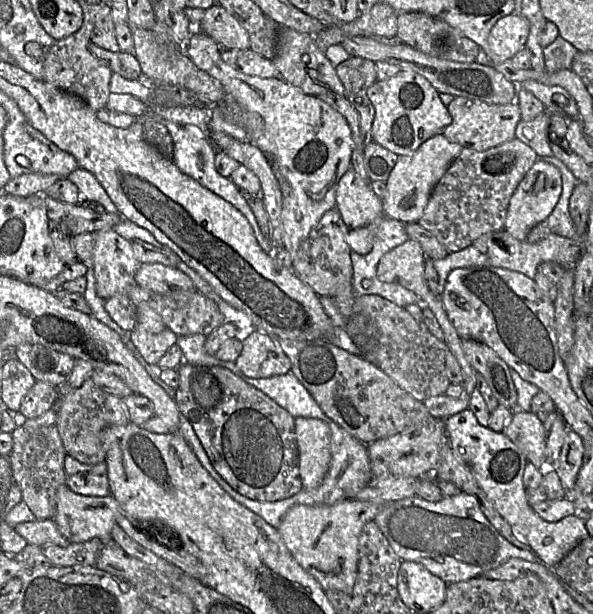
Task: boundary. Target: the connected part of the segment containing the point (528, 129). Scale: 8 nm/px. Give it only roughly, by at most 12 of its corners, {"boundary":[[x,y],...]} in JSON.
{"boundary":[[549,115],[520,120],[515,137],[539,157],[553,156],[547,139]]}

